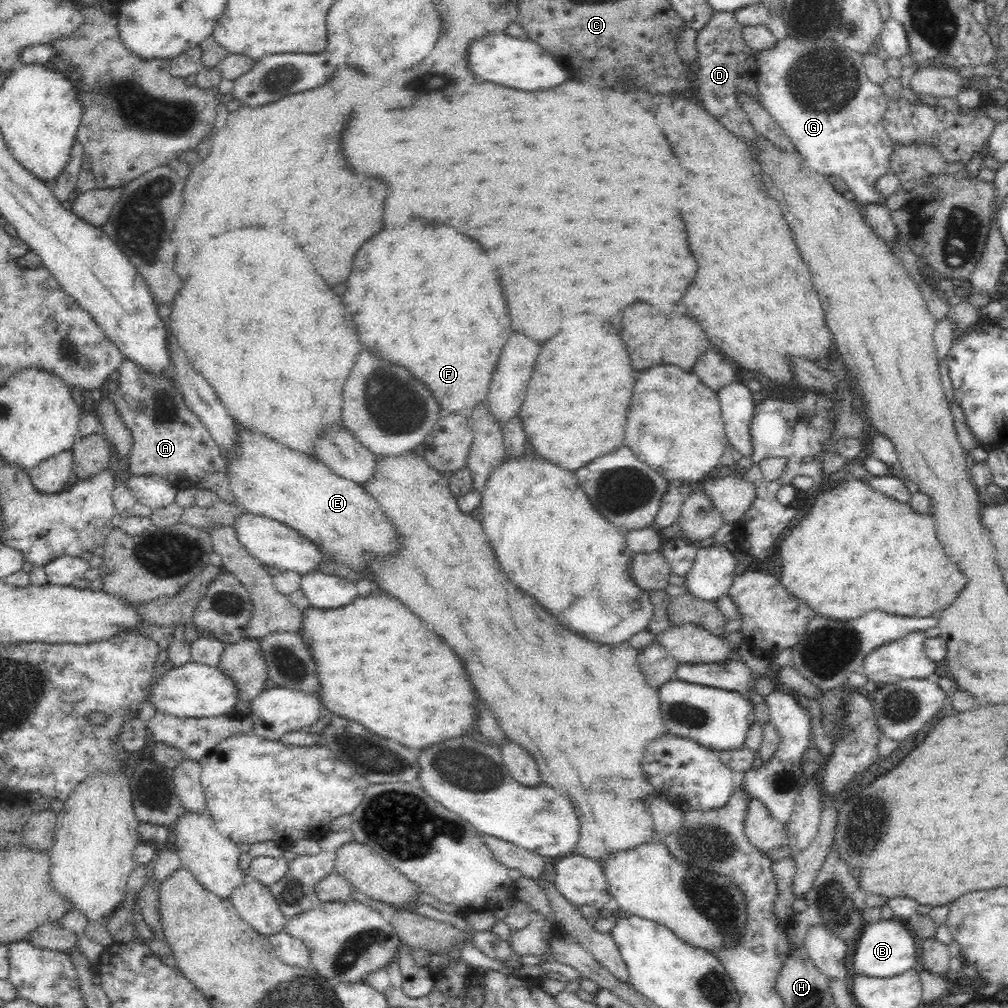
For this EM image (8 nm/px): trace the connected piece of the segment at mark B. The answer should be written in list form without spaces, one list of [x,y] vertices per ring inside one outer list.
[[[893,919],[868,924],[860,935],[859,942],[853,947],[852,970],[868,978],[891,978],[911,970],[916,963],[916,949],[919,941],[907,930],[901,921]]]

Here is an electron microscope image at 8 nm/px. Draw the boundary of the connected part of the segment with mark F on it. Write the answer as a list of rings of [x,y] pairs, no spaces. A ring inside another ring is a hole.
[[[414,220],[414,222],[408,222],[406,226],[398,226],[398,228],[384,228],[378,236],[370,238],[370,242],[366,242],[358,250],[358,254],[354,258],[350,278],[346,282],[346,292],[344,292],[342,302],[346,304],[346,310],[348,310],[348,314],[352,316],[354,324],[358,328],[358,336],[360,336],[362,346],[368,352],[372,352],[372,354],[376,354],[376,356],[380,356],[380,358],[384,358],[392,364],[406,366],[408,370],[412,370],[412,374],[418,380],[426,382],[430,386],[432,397],[436,398],[436,402],[439,404],[441,414],[460,412],[468,414],[478,405],[486,402],[494,368],[498,364],[498,356],[500,356],[504,344],[508,342],[508,338],[512,334],[512,328],[510,328],[510,318],[508,318],[506,302],[504,302],[504,296],[502,296],[500,280],[494,274],[490,256],[478,246],[478,242],[466,240],[462,234],[458,234],[450,226],[436,226],[436,222],[426,222],[426,220]]]

